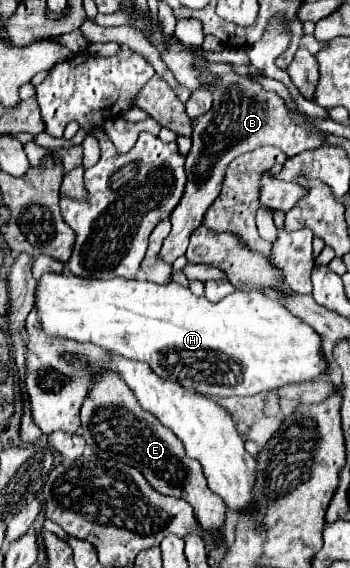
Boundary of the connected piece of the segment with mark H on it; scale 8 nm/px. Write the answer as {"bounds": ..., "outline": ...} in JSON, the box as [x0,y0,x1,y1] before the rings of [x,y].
{"bounds":[33,272,327,396],"outline":[[[45,272],[35,286],[33,308],[47,336],[81,344],[89,342],[113,354],[147,362],[157,376],[193,388],[205,396],[253,396],[287,384],[313,382],[327,372],[319,334],[295,318],[277,298],[259,290],[235,290],[221,302],[209,302],[205,296],[197,298],[189,288],[177,282],[155,284],[127,278],[97,280],[69,272]]]}

